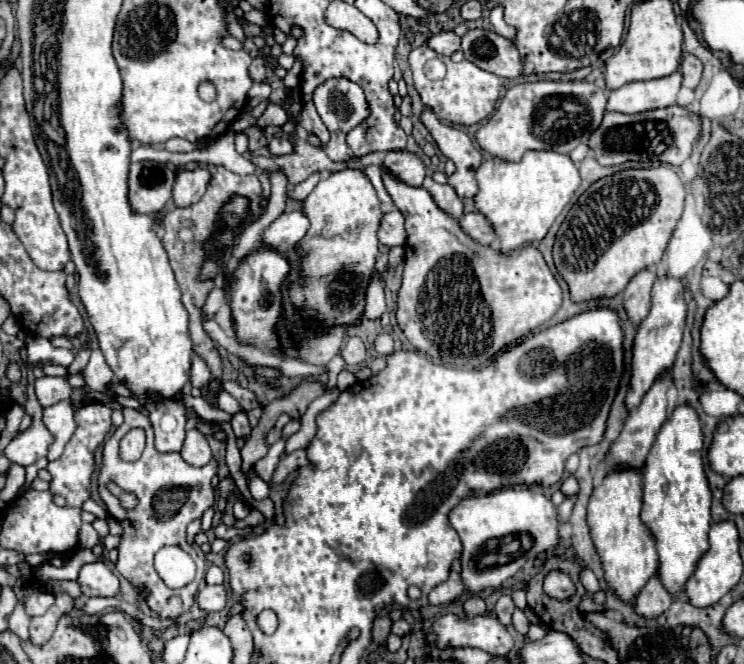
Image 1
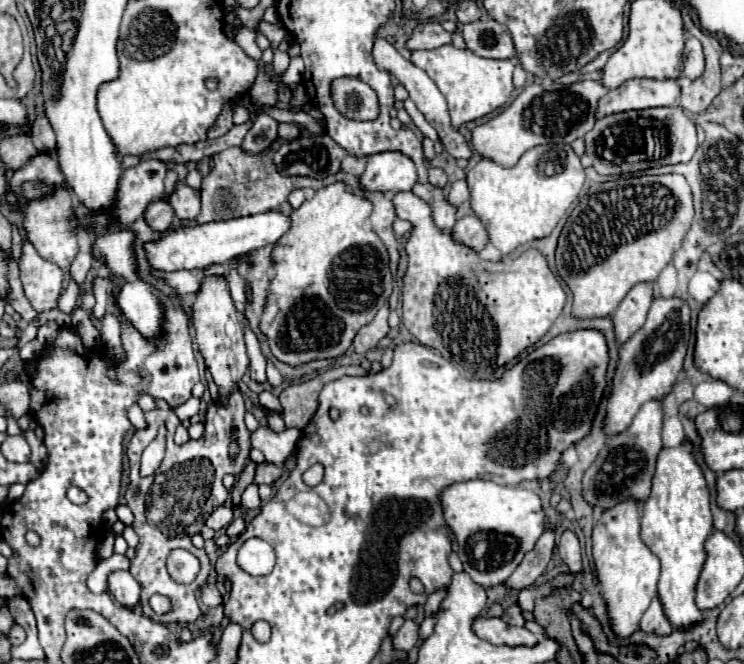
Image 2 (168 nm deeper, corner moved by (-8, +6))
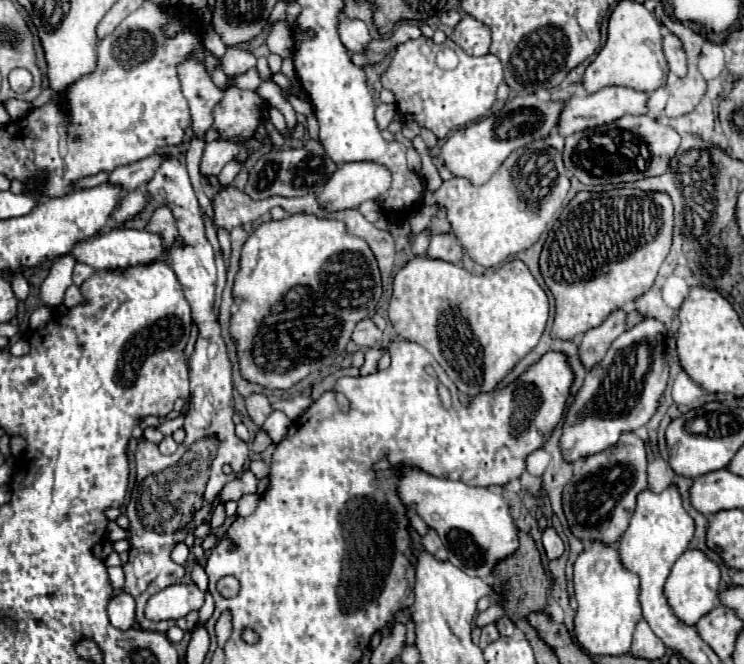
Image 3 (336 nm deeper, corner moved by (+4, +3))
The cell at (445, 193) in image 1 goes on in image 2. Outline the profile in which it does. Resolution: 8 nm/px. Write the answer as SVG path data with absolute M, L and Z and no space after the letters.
M416 184L412 188L412 192L418 196L418 198L424 198L432 210L434 210L434 222L436 226L440 226L442 230L452 230L454 222L456 222L456 208L446 200L446 196L442 194L440 188L434 188L432 184Z

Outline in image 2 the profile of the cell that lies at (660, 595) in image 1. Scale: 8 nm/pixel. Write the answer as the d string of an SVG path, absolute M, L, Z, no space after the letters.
M654 598L650 608L644 612L642 622L640 622L640 630L646 634L660 634L660 636L672 634L672 626L664 616L664 610L662 610L662 604L658 598Z

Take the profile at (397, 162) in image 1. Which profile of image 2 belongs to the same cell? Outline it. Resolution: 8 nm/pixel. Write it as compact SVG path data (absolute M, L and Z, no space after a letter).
M380 152L366 158L366 168L360 174L360 188L368 192L404 192L416 184L414 162L400 152Z

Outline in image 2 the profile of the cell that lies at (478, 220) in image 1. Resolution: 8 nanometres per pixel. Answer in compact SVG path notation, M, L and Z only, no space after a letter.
M464 216L452 228L452 238L456 238L456 242L480 252L488 242L488 232L476 216Z

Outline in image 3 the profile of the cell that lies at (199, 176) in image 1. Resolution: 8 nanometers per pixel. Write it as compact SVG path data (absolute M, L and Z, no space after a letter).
M162 205L154 211L150 223L146 225L146 229L152 229L154 233L160 233L164 237L164 245L172 245L172 241L176 239L178 235L178 225L176 225L176 219L172 215L172 209Z

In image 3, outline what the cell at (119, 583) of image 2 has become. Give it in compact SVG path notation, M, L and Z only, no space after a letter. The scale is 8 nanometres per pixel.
M122 591L118 595L114 595L108 603L108 617L110 617L110 623L118 629L130 629L134 623L136 623L136 605L134 605L134 599Z

